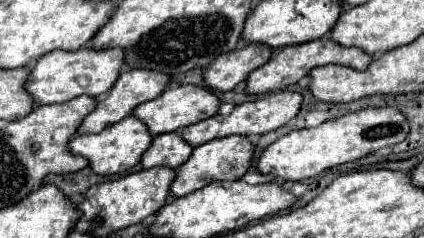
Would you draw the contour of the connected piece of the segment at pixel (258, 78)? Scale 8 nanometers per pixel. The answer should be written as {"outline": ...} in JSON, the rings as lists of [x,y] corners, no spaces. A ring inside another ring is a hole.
{"outline":[[[327,35],[317,39],[317,41],[309,41],[309,43],[301,43],[301,45],[293,45],[293,47],[283,47],[283,49],[275,49],[271,59],[261,65],[259,69],[251,71],[247,77],[247,87],[245,91],[249,95],[263,95],[263,93],[271,93],[271,91],[281,91],[289,85],[295,85],[301,77],[305,77],[313,67],[321,67],[321,65],[345,65],[345,67],[353,67],[357,71],[365,71],[367,65],[371,63],[371,57],[367,53],[363,53],[357,47],[341,47],[337,43],[333,43]]]}

